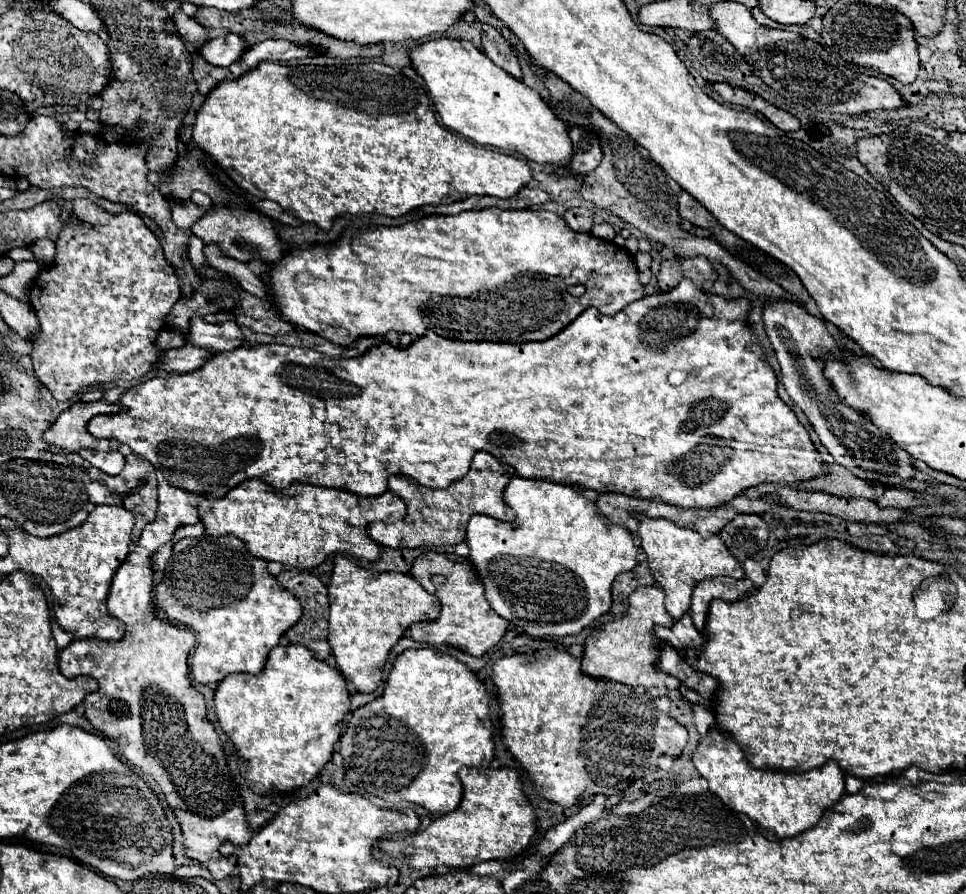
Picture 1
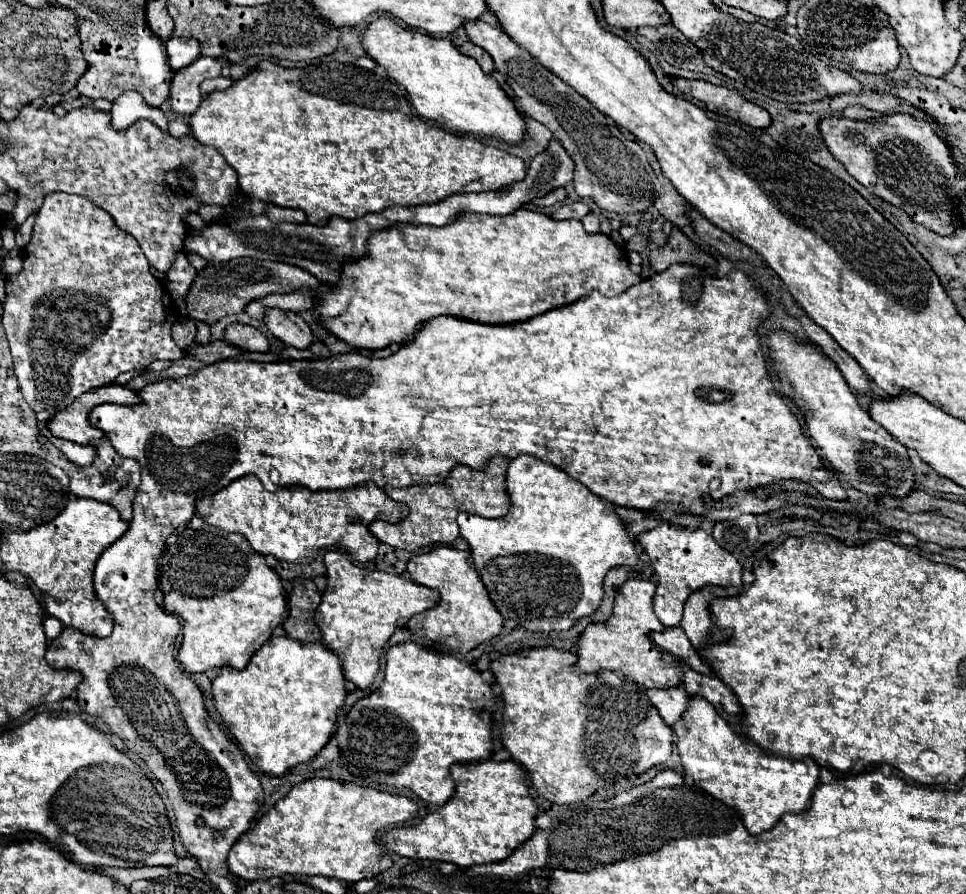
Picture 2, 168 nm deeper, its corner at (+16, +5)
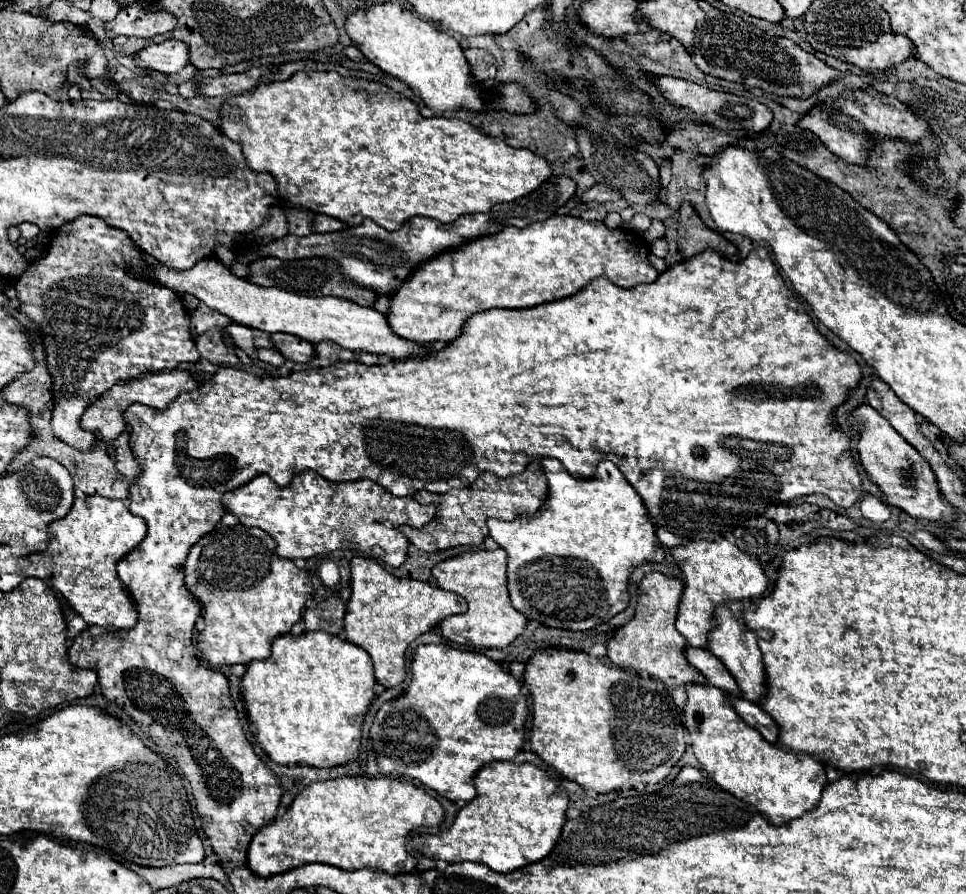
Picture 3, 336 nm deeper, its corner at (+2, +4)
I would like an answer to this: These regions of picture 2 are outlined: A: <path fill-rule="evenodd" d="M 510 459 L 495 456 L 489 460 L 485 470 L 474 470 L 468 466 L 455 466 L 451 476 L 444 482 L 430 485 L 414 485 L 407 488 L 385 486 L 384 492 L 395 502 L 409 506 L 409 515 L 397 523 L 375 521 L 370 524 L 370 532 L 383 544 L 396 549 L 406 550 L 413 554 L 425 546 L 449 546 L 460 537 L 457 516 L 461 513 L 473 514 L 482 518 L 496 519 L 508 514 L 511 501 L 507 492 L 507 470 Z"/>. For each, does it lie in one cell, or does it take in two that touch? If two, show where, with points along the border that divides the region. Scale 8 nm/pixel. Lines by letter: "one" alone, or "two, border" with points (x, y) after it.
A: one

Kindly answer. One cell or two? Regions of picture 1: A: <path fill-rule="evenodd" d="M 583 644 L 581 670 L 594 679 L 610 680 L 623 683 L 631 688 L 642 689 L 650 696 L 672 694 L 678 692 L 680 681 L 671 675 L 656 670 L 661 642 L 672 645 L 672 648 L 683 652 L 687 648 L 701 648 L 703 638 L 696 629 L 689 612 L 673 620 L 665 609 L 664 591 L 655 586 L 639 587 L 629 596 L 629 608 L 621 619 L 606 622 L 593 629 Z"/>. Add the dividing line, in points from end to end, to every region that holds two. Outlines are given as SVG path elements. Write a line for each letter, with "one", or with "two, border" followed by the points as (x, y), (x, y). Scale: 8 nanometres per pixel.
A: two, border (673, 620), (669, 626), (656, 624), (652, 628), (654, 635), (661, 641)

